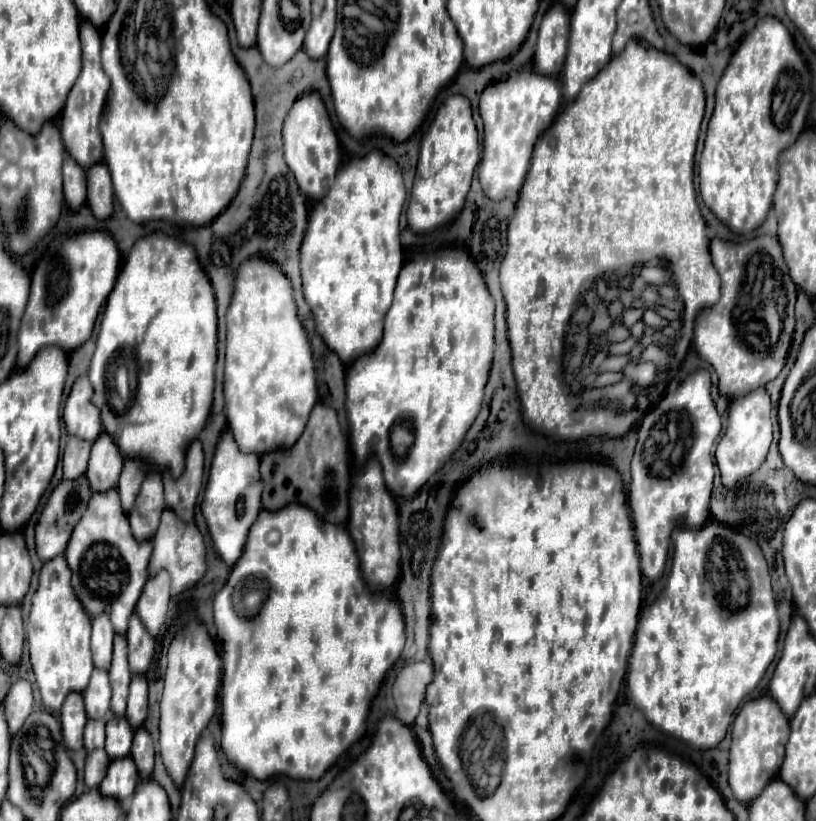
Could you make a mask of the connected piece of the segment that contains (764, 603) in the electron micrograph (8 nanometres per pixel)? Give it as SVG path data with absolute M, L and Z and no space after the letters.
M708 521L702 527L674 527L672 569L660 597L640 615L634 647L628 659L626 685L632 703L658 729L680 737L692 747L716 747L732 723L742 699L756 689L776 657L780 633L768 563L758 543L736 533L726 523Z

